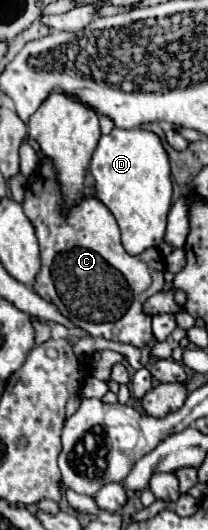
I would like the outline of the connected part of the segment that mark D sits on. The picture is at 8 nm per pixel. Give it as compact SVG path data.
M114 128L108 136L100 138L98 148L90 160L90 174L94 178L96 198L112 212L112 216L118 222L124 250L130 256L138 256L148 248L156 248L164 240L168 212L170 212L170 204L172 204L170 162L168 162L168 154L166 154L160 138L154 132L142 130L142 128L134 128L134 130Z

